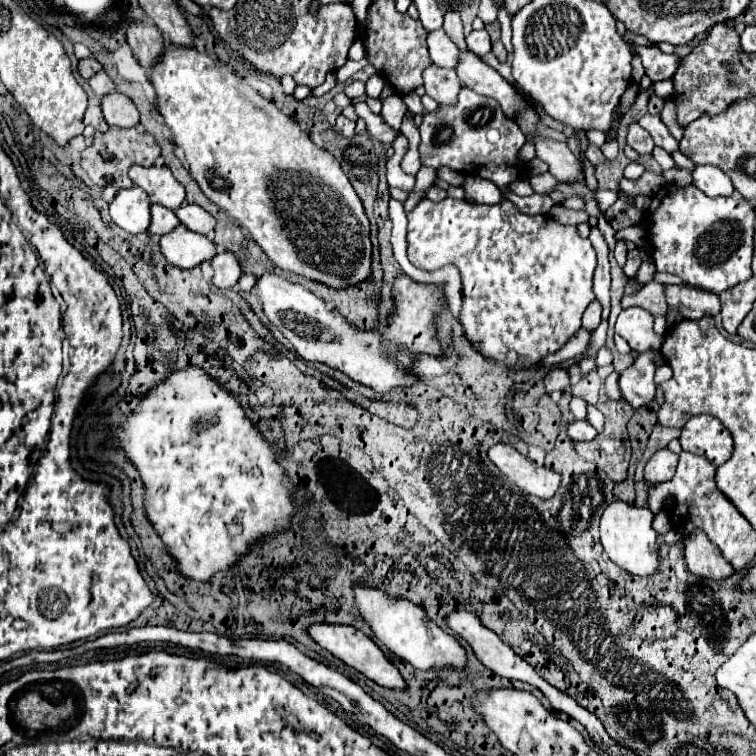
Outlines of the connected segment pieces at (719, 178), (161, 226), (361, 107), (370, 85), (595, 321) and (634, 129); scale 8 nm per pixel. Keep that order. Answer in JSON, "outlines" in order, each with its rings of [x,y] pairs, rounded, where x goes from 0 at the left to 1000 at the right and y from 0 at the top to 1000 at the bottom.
{"outlines":[[[[923,218],[915,229],[915,237],[918,237],[918,245],[937,261],[963,261],[971,255],[966,234],[958,231],[950,221]]],[[[201,271],[201,295],[196,308],[198,311],[217,311],[230,306],[238,298],[238,290],[233,287],[230,279],[214,274],[214,271]]],[[[468,136],[468,144],[474,149],[474,155],[479,155],[484,160],[484,171],[492,181],[497,181],[505,189],[519,189],[529,173],[519,171],[513,163],[508,163],[508,157],[503,152],[495,152],[484,136]]],[[[503,97],[492,99],[484,110],[484,126],[487,128],[495,128],[495,131],[503,131],[503,123],[505,123],[505,115],[508,115],[508,102]]],[[[783,398],[780,406],[772,411],[770,433],[778,435],[778,438],[786,438],[794,430],[794,414],[796,414],[796,403],[791,398]]],[[[836,163],[831,168],[831,192],[844,200],[847,205],[849,202],[862,202],[865,197],[865,187],[860,181],[860,176],[854,171],[849,171],[844,163]]]]}

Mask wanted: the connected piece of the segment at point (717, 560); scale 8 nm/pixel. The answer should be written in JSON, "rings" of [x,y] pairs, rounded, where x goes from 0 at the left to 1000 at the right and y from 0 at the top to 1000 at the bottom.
{"rings":[[[929,702],[905,708],[905,737],[910,753],[923,763],[952,769],[971,758],[968,747],[955,737],[952,726]]]}

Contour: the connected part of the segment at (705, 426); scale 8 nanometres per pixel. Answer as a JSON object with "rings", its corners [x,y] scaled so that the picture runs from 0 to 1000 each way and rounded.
{"rings":[[[942,549],[915,552],[899,575],[899,589],[905,597],[929,602],[944,615],[955,615],[968,604],[971,583],[966,570]]]}

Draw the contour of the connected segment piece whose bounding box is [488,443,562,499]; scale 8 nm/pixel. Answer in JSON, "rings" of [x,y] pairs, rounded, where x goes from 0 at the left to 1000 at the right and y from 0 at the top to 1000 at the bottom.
{"rings":[[[659,586],[646,597],[648,610],[698,655],[709,655],[714,660],[728,660],[741,644],[741,628],[730,620],[712,618],[706,610],[685,599],[672,586]]]}

